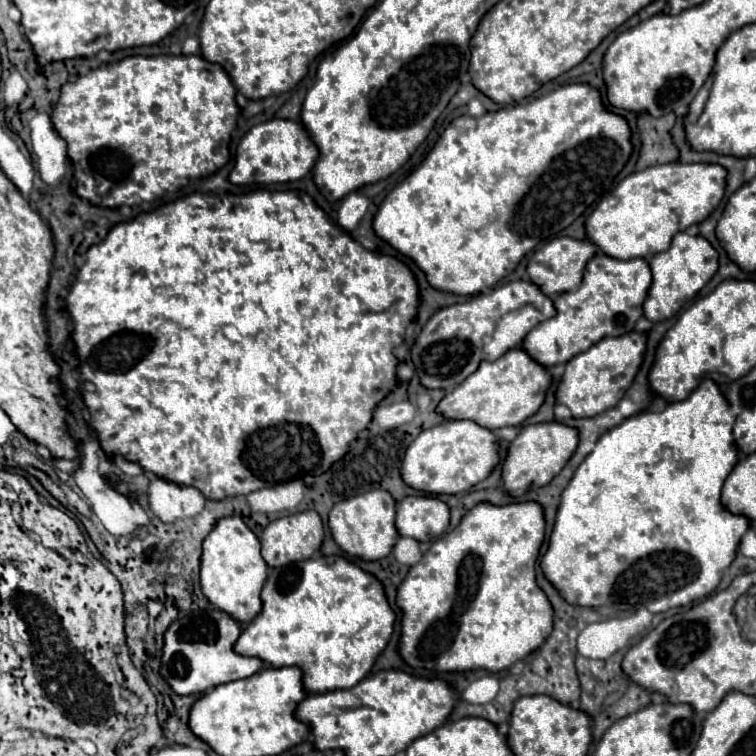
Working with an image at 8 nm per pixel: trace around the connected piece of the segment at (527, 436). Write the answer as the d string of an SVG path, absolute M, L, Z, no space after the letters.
M540 422L540 424L524 426L522 432L512 440L508 448L508 456L504 460L504 468L502 468L504 488L512 496L522 496L524 490L548 484L554 476L558 476L558 472L562 472L562 468L574 454L576 446L578 446L578 430L566 424Z

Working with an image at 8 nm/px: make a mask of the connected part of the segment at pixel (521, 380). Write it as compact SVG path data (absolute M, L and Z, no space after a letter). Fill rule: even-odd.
M512 348L496 362L482 362L478 372L470 374L454 392L446 394L438 404L438 412L446 418L468 418L490 430L522 424L544 404L552 384L552 374L538 364L524 348Z

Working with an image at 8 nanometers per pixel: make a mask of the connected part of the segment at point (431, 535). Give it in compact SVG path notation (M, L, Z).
M406 496L406 500L402 500L396 510L396 528L400 536L410 536L420 542L436 540L448 528L448 522L450 522L450 508L438 496Z

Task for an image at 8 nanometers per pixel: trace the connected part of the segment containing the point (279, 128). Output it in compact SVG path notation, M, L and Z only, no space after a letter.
M274 118L254 126L238 144L236 164L230 172L234 184L274 184L304 178L318 160L318 146L300 122Z

